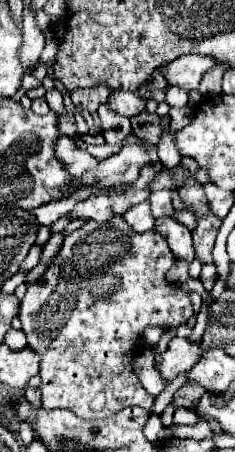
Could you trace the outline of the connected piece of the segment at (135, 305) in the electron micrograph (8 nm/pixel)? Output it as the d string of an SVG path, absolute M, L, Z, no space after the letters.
M116 218L116 222L86 222L64 238L62 252L44 272L44 282L28 284L18 314L28 338L28 348L40 354L40 390L42 406L46 410L68 408L84 420L100 420L110 418L128 406L152 408L154 396L142 388L130 364L142 332L146 326L180 326L194 316L188 294L164 280L164 274L172 264L172 252L156 230L136 234L124 218Z

